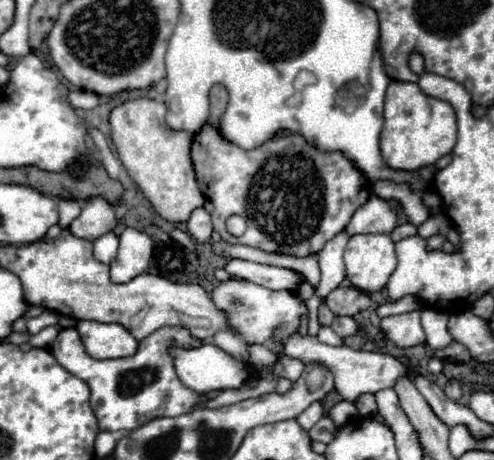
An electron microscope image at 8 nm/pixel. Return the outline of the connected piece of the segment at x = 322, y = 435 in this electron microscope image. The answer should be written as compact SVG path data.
M326 415L308 431L312 441L322 441L322 443L330 443L336 437L336 433L338 433L338 427Z

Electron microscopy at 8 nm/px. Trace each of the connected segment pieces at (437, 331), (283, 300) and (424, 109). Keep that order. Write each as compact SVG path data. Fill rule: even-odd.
M424 309L422 311L422 327L426 333L426 343L432 349L444 349L452 343L452 337L446 329L448 315L438 309Z
M224 281L212 291L212 299L218 309L228 313L232 329L236 333L240 333L246 343L266 345L274 353L280 353L282 339L286 339L290 333L298 331L300 315L308 313L306 305L298 299L296 293L272 291L272 289L260 287L250 281Z
M392 81L384 99L384 129L380 149L384 161L394 169L414 171L436 163L456 143L456 113L450 103L424 95L416 83Z

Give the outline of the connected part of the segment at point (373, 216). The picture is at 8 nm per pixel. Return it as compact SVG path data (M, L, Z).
M370 195L368 203L360 207L350 223L346 225L348 235L358 235L358 233L392 233L396 227L396 213L390 207L386 199L380 199L378 195Z

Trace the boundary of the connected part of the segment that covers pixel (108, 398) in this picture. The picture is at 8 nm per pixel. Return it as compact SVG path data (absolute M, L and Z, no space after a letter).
M160 327L146 339L138 343L138 351L130 357L120 359L92 359L80 341L76 329L62 329L56 337L56 345L50 347L56 361L74 377L82 379L90 389L90 405L98 419L102 431L134 431L144 423L156 417L176 417L192 411L200 403L214 399L220 391L208 391L208 395L200 395L196 391L188 391L184 383L180 383L172 355L168 347L176 343L178 347L196 347L196 343L204 343L194 337L186 327Z

